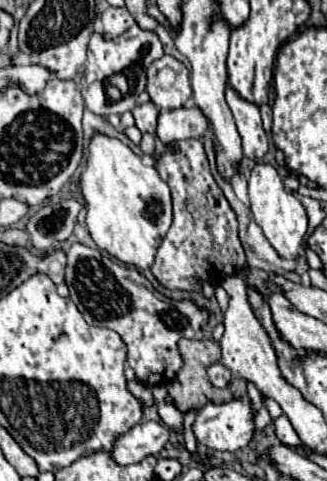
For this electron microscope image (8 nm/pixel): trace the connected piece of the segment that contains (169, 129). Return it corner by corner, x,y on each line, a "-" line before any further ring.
178,108
166,110
158,116
156,136
164,142
188,140
188,138
202,138
208,130
208,120
198,108

